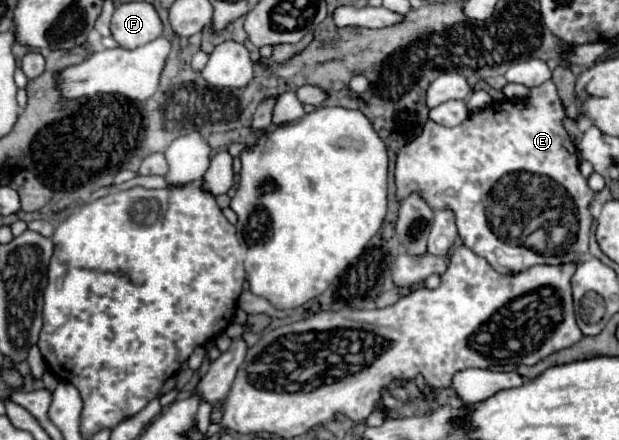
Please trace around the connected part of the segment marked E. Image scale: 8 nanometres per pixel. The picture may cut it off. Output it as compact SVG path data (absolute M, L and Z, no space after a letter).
M545 81L543 85L533 87L525 101L505 99L493 103L471 113L461 125L445 127L429 121L425 123L425 131L397 155L397 199L401 201L409 193L421 191L433 209L453 207L463 245L487 259L499 273L521 273L537 263L579 263L581 255L589 249L589 233L593 225L589 205L593 201L593 191L579 173L577 147L561 125L563 117L565 111L553 81Z

